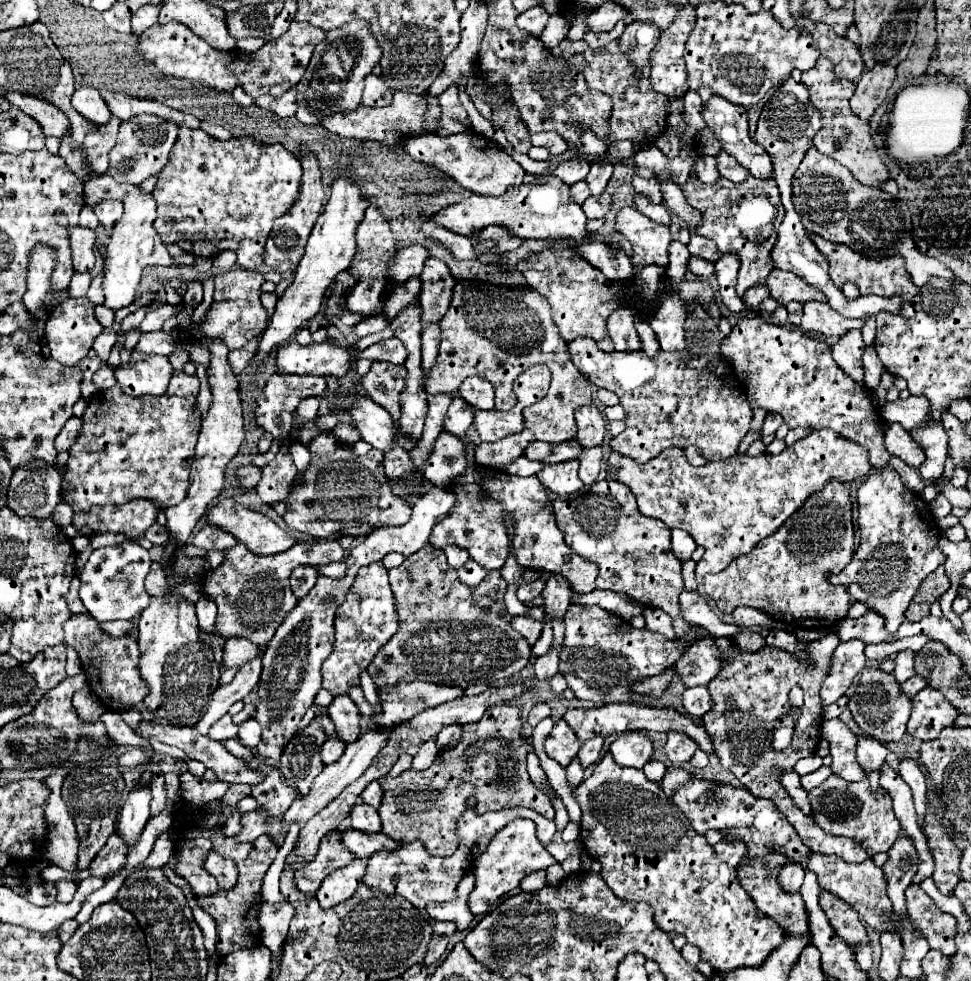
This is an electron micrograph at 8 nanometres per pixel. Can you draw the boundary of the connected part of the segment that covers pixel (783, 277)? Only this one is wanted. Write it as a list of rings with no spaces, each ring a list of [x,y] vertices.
[[[773,268],[773,272],[767,276],[765,284],[769,288],[769,294],[775,300],[779,300],[781,304],[787,304],[791,300],[797,300],[797,302],[807,302],[807,300],[827,302],[825,294],[821,290],[813,288],[811,284],[807,284],[805,280],[801,280],[793,272]]]

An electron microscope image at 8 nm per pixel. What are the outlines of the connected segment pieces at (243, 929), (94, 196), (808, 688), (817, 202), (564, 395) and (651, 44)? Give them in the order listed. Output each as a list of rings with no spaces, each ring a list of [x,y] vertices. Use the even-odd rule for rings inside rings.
[[[205,828],[203,836],[213,842],[215,852],[229,856],[235,862],[241,862],[241,876],[239,876],[235,888],[227,890],[227,894],[223,890],[219,890],[213,896],[199,898],[201,906],[215,918],[215,922],[219,926],[217,952],[225,956],[225,954],[239,950],[239,942],[257,942],[259,940],[259,936],[257,936],[259,934],[257,912],[259,912],[259,906],[261,906],[261,894],[259,894],[261,892],[261,880],[263,880],[269,864],[277,856],[277,846],[267,836],[259,836],[257,840],[253,840],[249,844],[233,844],[233,838],[225,838],[221,834],[221,830],[215,830],[215,828]]]
[[[109,174],[95,176],[95,178],[91,178],[91,180],[87,180],[87,182],[84,183],[85,204],[89,204],[89,206],[94,207],[95,204],[97,204],[97,200],[103,200],[103,198],[119,198],[119,200],[123,200],[123,204],[125,204],[123,218],[121,218],[121,222],[117,222],[117,224],[113,226],[113,230],[111,230],[111,234],[109,234],[109,244],[105,246],[103,284],[101,284],[103,294],[105,294],[105,302],[103,302],[103,304],[105,304],[107,308],[111,308],[111,310],[119,310],[119,308],[123,308],[123,306],[131,304],[131,302],[135,300],[135,292],[137,292],[139,282],[141,282],[141,272],[143,272],[143,268],[145,268],[145,266],[149,266],[149,264],[159,264],[159,266],[173,268],[178,272],[178,278],[185,284],[185,280],[181,278],[179,273],[182,266],[176,264],[174,259],[169,256],[169,252],[165,250],[165,244],[161,242],[161,238],[157,236],[157,232],[155,232],[155,228],[153,228],[153,220],[155,220],[155,216],[157,216],[153,196],[151,196],[151,194],[141,194],[137,186],[131,186],[131,184],[119,184],[119,182],[115,182]]]
[[[827,634],[823,638],[817,638],[813,642],[797,640],[799,648],[805,650],[807,660],[795,658],[787,650],[777,650],[771,646],[763,646],[757,652],[743,652],[731,638],[717,638],[717,650],[721,656],[721,670],[719,674],[707,684],[707,690],[713,698],[713,708],[703,714],[703,728],[707,730],[713,748],[721,760],[721,766],[731,770],[739,782],[755,796],[773,800],[773,804],[779,808],[779,812],[793,824],[797,834],[801,836],[803,844],[811,848],[811,852],[821,854],[835,854],[843,858],[845,862],[863,862],[867,852],[849,838],[839,838],[823,832],[815,820],[807,814],[803,814],[785,788],[781,788],[779,770],[793,770],[795,762],[799,758],[807,758],[815,754],[817,742],[819,742],[819,724],[821,724],[821,700],[819,700],[819,688],[821,680],[825,676],[825,668],[829,668],[829,656],[833,654],[833,648],[837,648],[837,636]],[[793,686],[799,686],[805,692],[805,704],[803,714],[815,714],[811,720],[799,720],[797,730],[793,734],[793,742],[789,748],[775,752],[769,746],[769,734],[771,726],[777,718],[777,714],[783,714],[787,710],[787,694]]]
[[[809,148],[799,170],[793,176],[793,204],[803,218],[803,226],[821,238],[845,244],[869,260],[901,256],[915,286],[923,286],[931,276],[953,278],[955,274],[935,258],[921,254],[911,236],[911,214],[903,200],[861,184],[849,168],[837,160]]]
[[[457,280],[447,314],[441,320],[439,360],[427,376],[427,392],[447,392],[457,395],[458,387],[467,377],[481,376],[495,388],[495,408],[513,408],[513,382],[527,368],[543,364],[551,370],[551,386],[543,400],[523,410],[525,428],[519,434],[505,436],[497,442],[483,442],[475,450],[479,466],[507,468],[515,458],[523,456],[525,448],[535,440],[563,442],[573,440],[577,432],[575,410],[591,404],[589,380],[571,362],[567,342],[561,338],[557,324],[553,324],[553,310],[545,296],[531,286],[497,286],[491,282]]]
[[[631,22],[625,26],[625,32],[617,40],[609,42],[603,50],[593,50],[583,40],[571,42],[567,38],[559,42],[555,48],[551,48],[555,56],[569,60],[585,76],[587,86],[591,90],[599,90],[613,100],[607,138],[599,138],[589,126],[577,122],[575,128],[579,130],[581,146],[569,144],[569,150],[575,150],[577,154],[585,154],[585,156],[599,156],[607,150],[611,142],[631,140],[637,146],[651,146],[659,136],[665,134],[669,96],[655,92],[651,86],[651,52],[657,46],[657,42],[659,42],[659,32],[655,24]]]

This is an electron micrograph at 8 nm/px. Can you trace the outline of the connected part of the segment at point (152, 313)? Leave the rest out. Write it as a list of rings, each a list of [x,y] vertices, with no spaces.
[[[165,304],[165,306],[159,306],[159,308],[151,308],[145,316],[145,320],[141,322],[141,332],[151,332],[151,330],[161,330],[163,322],[171,316],[177,316],[181,310],[185,308],[185,304]]]

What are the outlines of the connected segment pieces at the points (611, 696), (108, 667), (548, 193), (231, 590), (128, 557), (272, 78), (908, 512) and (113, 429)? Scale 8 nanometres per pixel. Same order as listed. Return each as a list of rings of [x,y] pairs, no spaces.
[[[571,604],[565,614],[565,640],[561,648],[559,674],[565,676],[569,688],[579,700],[593,704],[623,704],[633,702],[631,684],[647,676],[661,674],[667,666],[675,664],[681,656],[681,648],[689,640],[697,640],[695,634],[667,640],[661,634],[649,630],[637,630],[631,622],[613,616],[601,606],[575,606]]]
[[[87,614],[71,616],[71,620],[65,624],[63,630],[65,630],[65,644],[73,646],[81,658],[89,688],[99,696],[99,700],[105,704],[107,710],[127,712],[137,704],[141,704],[141,700],[145,698],[145,684],[141,684],[141,676],[137,672],[139,648],[135,638],[109,636],[105,630],[99,628],[97,620],[93,620]]]
[[[551,176],[537,180],[533,184],[521,184],[521,186],[509,186],[507,192],[499,198],[485,198],[485,196],[469,196],[457,204],[449,204],[441,212],[429,218],[429,222],[443,226],[455,234],[469,236],[477,230],[483,230],[485,226],[503,226],[513,236],[525,236],[533,240],[549,240],[551,244],[583,244],[593,240],[607,242],[605,236],[593,236],[587,232],[587,216],[581,210],[579,204],[575,204],[569,196],[569,186],[561,184],[561,180],[553,180]]]
[[[337,540],[321,542],[297,542],[277,556],[253,556],[243,544],[223,550],[223,562],[215,570],[207,570],[201,580],[203,594],[217,604],[215,634],[221,638],[247,638],[257,646],[263,646],[277,630],[281,620],[297,606],[297,598],[289,588],[289,576],[297,566],[323,566],[345,558],[345,550]]]
[[[123,542],[117,546],[105,546],[91,552],[81,572],[81,600],[87,612],[99,622],[105,620],[131,620],[137,618],[151,602],[145,590],[145,576],[149,572],[149,552],[137,542]]]
[[[293,20],[289,30],[281,38],[267,42],[257,52],[239,52],[239,50],[221,52],[209,48],[209,44],[201,36],[191,32],[185,24],[167,22],[153,24],[151,28],[147,28],[139,36],[135,48],[147,64],[153,64],[165,76],[203,82],[221,94],[231,94],[235,86],[241,86],[249,98],[259,96],[279,98],[287,90],[291,90],[297,84],[297,80],[301,80],[311,60],[311,54],[321,40],[325,40],[325,30],[315,28],[309,22]]]
[[[891,468],[875,470],[857,490],[859,502],[859,548],[853,560],[835,576],[837,586],[845,586],[853,600],[863,602],[869,610],[885,620],[885,630],[895,634],[905,622],[905,610],[917,592],[919,584],[945,562],[943,552],[937,548],[941,534],[927,502],[905,488],[899,474]]]
[[[175,372],[169,384],[169,390],[163,396],[129,396],[121,392],[115,384],[109,390],[101,390],[93,394],[87,402],[87,410],[83,414],[83,426],[79,438],[69,448],[69,460],[65,472],[61,476],[63,488],[61,496],[77,512],[89,512],[93,506],[123,506],[137,498],[151,500],[161,508],[169,508],[179,504],[185,498],[189,488],[189,470],[193,464],[193,452],[197,444],[197,432],[201,420],[193,416],[193,404],[197,396],[199,380],[197,376],[187,376],[183,372]]]

